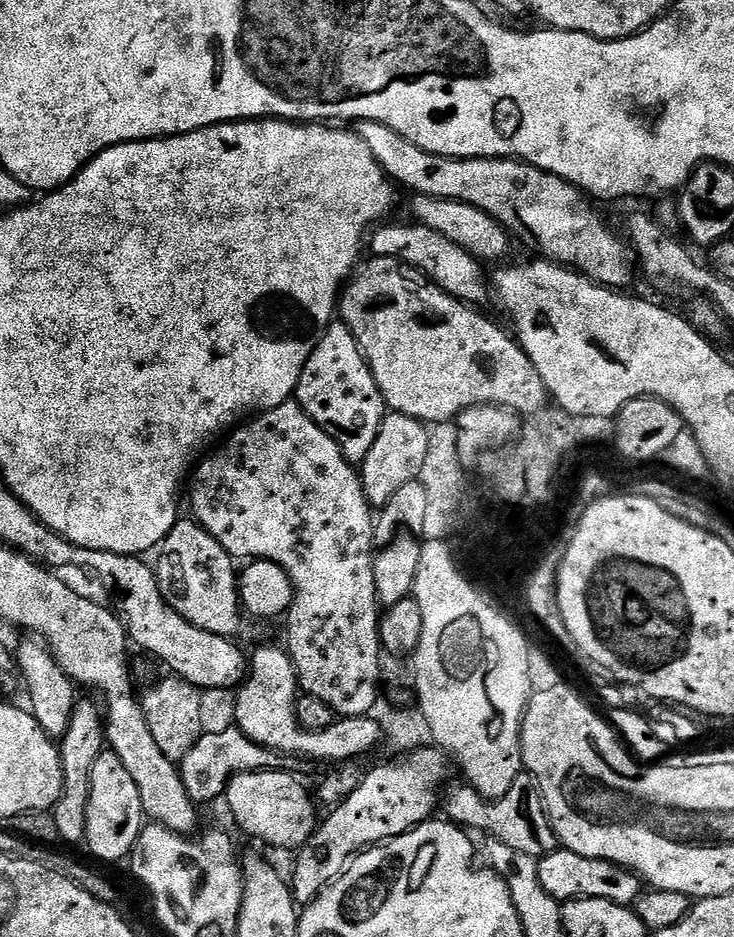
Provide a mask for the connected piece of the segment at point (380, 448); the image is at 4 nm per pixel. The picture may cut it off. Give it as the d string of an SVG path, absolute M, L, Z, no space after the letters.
M403 414L385 415L378 438L370 454L362 461L364 491L373 505L388 504L400 496L403 488L419 477L426 461L428 428Z

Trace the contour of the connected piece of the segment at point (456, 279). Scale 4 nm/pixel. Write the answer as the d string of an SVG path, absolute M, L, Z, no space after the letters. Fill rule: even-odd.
M409 222L409 224L388 224L377 227L370 236L372 256L381 260L391 260L400 266L415 268L437 287L450 294L456 300L473 306L482 306L490 296L490 286L484 278L483 263L462 250L457 243L451 242L438 234L438 230L430 230L430 226Z

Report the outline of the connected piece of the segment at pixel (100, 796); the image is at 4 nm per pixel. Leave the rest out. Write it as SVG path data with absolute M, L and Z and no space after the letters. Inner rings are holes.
M101 751L91 772L89 799L85 817L84 842L87 842L96 857L108 862L116 862L126 857L139 843L144 828L146 813L138 792L137 783L122 764L116 752Z

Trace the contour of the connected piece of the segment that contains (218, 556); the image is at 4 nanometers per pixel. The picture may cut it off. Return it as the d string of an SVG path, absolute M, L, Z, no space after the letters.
M184 518L177 522L162 545L164 557L160 560L160 568L158 564L160 589L170 607L178 610L186 622L198 626L198 630L206 630L215 636L239 637L246 616L240 603L238 568L235 568L234 557L222 550L202 525L188 520Z

